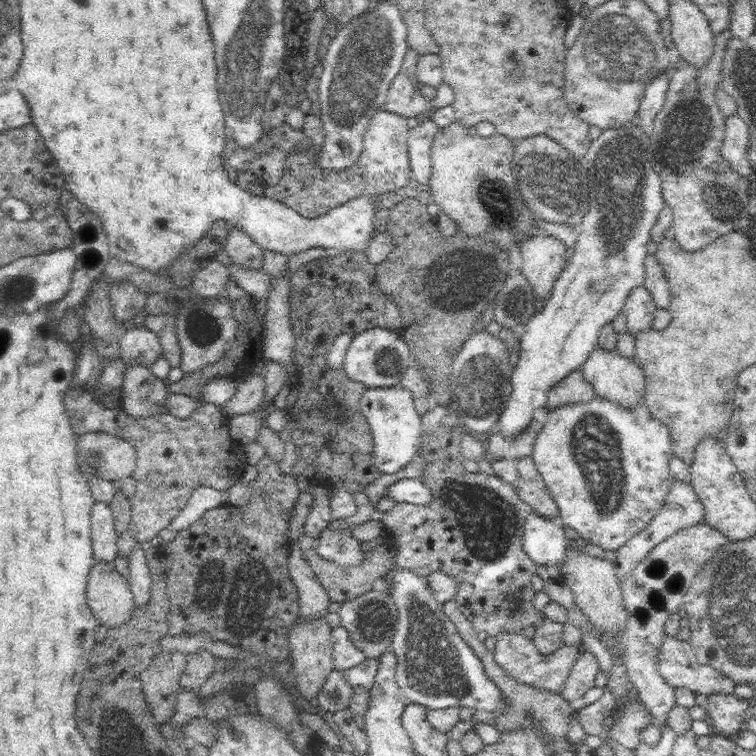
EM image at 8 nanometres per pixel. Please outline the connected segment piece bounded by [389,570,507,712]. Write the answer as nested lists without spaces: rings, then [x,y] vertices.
[[[389,570],[389,594],[397,606],[397,626],[391,648],[397,656],[395,680],[405,698],[425,710],[449,710],[467,706],[473,710],[499,712],[505,710],[505,700],[499,688],[485,676],[479,656],[457,634],[457,628],[443,612],[443,604],[427,590],[427,578],[417,578],[409,570]]]

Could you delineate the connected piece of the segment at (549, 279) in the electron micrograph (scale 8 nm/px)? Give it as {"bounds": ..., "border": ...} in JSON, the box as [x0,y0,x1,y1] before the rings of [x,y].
{"bounds":[521,236,567,298],"border":[[[531,236],[521,244],[521,274],[533,286],[535,298],[549,298],[555,280],[567,264],[565,248],[561,242],[547,236]]]}

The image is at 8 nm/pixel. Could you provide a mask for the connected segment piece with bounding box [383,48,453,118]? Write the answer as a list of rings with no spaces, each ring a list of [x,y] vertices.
[[[409,48],[397,76],[393,78],[387,90],[383,108],[387,112],[395,112],[405,118],[425,118],[427,114],[435,112],[437,108],[453,106],[453,90],[447,86],[447,82],[439,84],[435,98],[431,100],[431,106],[429,102],[421,98],[421,86],[417,82],[417,54],[415,50]]]

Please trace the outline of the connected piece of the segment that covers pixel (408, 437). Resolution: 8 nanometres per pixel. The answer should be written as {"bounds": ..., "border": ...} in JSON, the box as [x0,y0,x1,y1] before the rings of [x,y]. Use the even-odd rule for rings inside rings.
{"bounds":[359,384,421,474],"border":[[[399,384],[389,388],[367,388],[361,394],[359,412],[365,416],[369,424],[369,432],[373,438],[373,466],[383,474],[395,474],[407,468],[415,458],[421,442],[421,414],[415,410],[415,402],[409,390]]]}

